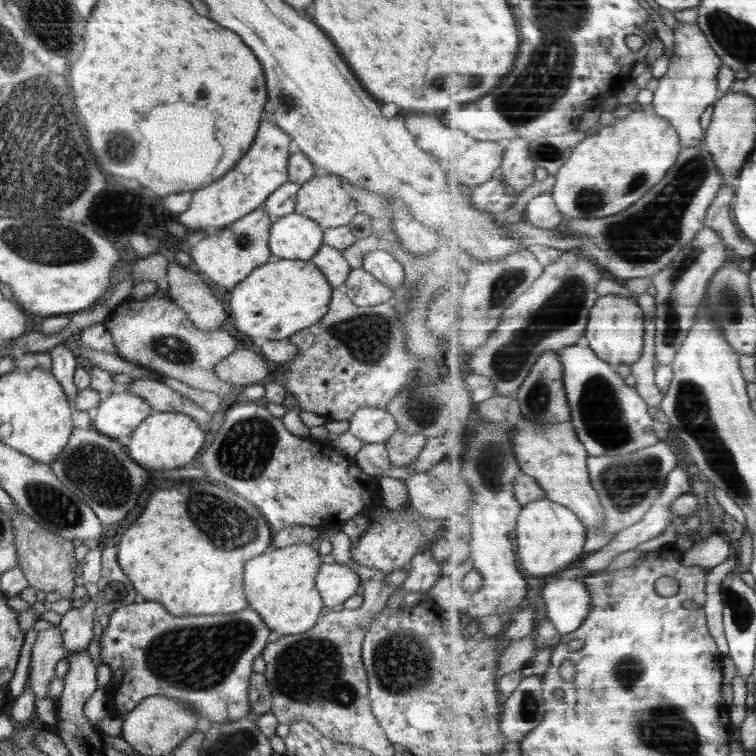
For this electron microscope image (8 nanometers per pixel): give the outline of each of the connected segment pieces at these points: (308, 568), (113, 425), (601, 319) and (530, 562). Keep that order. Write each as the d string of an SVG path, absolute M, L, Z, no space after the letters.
M294 544L284 548L269 548L244 565L243 591L249 608L254 609L274 632L283 635L300 634L310 630L321 617L324 608L316 588L320 553L310 544Z
M120 388L103 397L97 408L92 428L113 439L131 436L133 430L154 413L144 399Z
M603 296L593 308L589 322L589 330L586 334L590 346L598 353L600 358L615 367L622 364L633 366L645 354L646 319L645 310L634 302L638 298L624 298L624 296Z
M550 497L533 502L523 508L518 524L518 554L520 564L526 566L526 572L544 576L568 568L580 554L588 540L589 528L578 518L578 513L569 506L554 502Z

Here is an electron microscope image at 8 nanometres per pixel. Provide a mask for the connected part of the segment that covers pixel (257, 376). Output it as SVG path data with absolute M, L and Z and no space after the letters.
M244 348L230 353L214 366L214 370L216 377L240 388L267 381L270 366L262 354Z

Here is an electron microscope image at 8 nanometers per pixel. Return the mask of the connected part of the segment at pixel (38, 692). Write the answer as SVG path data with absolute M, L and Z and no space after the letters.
M57 626L39 631L32 647L32 661L30 662L29 677L26 683L26 687L30 688L38 699L49 696L48 684L56 678L54 669L58 662L66 658L66 656L67 650L65 649L61 632Z

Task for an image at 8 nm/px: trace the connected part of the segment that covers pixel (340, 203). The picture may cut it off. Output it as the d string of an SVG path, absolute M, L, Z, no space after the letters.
M332 173L314 175L301 185L297 193L295 213L317 222L323 229L347 226L354 218L359 204L344 190L342 178Z

